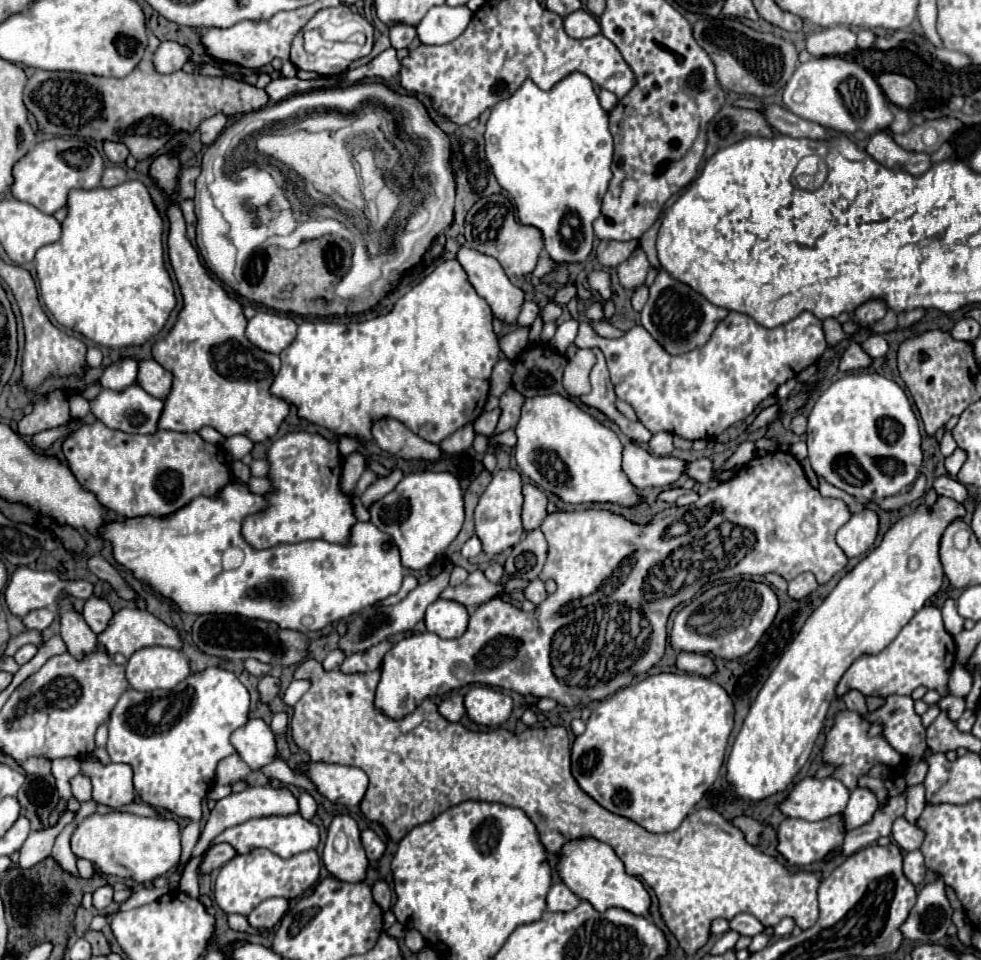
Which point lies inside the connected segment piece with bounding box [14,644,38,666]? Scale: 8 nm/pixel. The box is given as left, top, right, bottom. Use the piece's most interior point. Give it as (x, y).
(24, 654)

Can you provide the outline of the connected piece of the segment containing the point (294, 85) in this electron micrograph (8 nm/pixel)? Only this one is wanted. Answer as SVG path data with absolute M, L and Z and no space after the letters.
M276 78L272 80L264 90L270 96L272 102L280 102L292 94L300 94L300 92L308 92L312 88L324 88L324 86L334 86L336 78L330 80L300 80L300 78Z

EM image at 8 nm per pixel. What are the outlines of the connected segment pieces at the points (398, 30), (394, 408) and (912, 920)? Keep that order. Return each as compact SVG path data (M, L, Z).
M396 22L396 26L390 26L390 42L392 46L406 48L416 38L416 26L404 26L404 22Z
M444 260L418 286L414 286L404 296L400 296L400 300L394 304L394 310L386 316L378 316L378 318L372 318L366 322L350 322L350 324L325 320L318 320L318 322L305 320L302 322L298 326L298 336L294 338L294 342L280 352L282 368L270 386L270 394L294 404L300 418L304 418L316 426L328 428L330 432L336 432L342 436L356 436L362 442L372 440L372 418L396 418L398 422L404 422L404 426L408 426L420 438L424 438L428 442L442 442L444 438L452 436L458 428L462 428L468 422L474 422L482 414L486 398L488 398L490 372L492 372L492 366L498 362L498 354L500 354L500 346L498 346L498 338L492 330L490 306L476 294L474 286L468 282L468 276L464 274L464 268L460 266L460 262L458 260Z
M938 878L920 890L914 908L900 926L904 938L938 942L946 936L952 922L952 906L944 894L944 886L944 878Z

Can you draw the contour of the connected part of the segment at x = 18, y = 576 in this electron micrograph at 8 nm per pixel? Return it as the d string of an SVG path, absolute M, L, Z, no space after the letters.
M18 566L6 586L6 604L12 614L24 616L36 608L50 608L60 596L88 600L92 584L86 580L62 580L54 572Z

